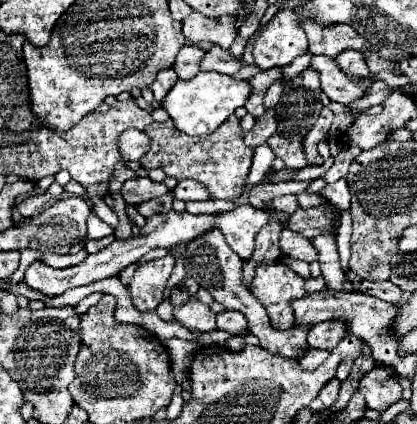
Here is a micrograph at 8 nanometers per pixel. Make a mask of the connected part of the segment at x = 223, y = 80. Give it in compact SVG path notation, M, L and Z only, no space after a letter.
M199 72L193 80L177 80L177 84L163 98L161 108L167 110L175 128L189 136L207 136L217 130L235 108L243 106L251 94L251 86L245 80L235 80L233 76L219 72Z

